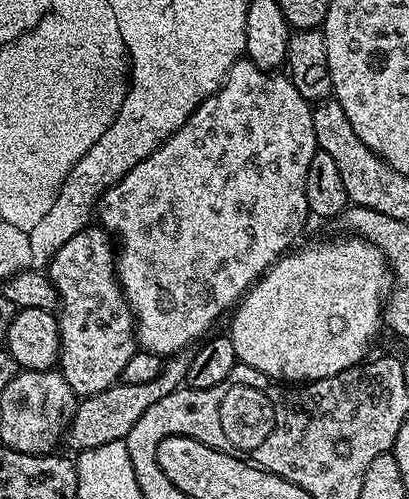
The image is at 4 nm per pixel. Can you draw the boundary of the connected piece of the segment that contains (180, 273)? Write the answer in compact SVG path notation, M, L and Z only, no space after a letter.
M247 57L237 59L232 69L228 69L226 80L222 82L218 92L209 95L190 114L188 121L184 121L184 125L180 125L180 129L172 133L172 137L165 139L151 155L140 161L140 165L133 167L121 181L102 194L96 208L96 219L116 240L118 283L130 303L131 311L134 312L138 342L145 350L169 357L185 352L185 347L189 343L197 344L218 317L241 300L242 296L269 271L270 266L278 262L283 252L295 246L294 238L301 233L302 226L310 215L308 197L304 193L304 181L308 177L308 164L311 163L314 152L319 150L312 125L313 116L312 104L300 97L300 93L296 93L296 85L292 85L292 81L285 74L258 68Z

